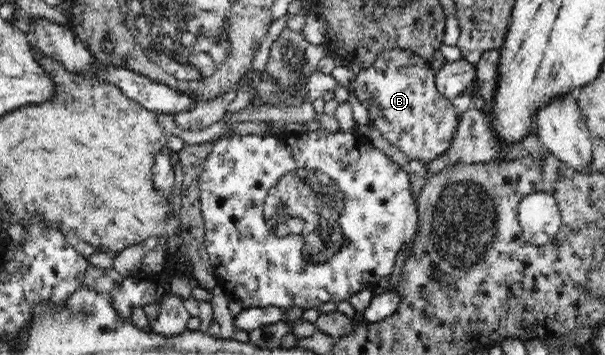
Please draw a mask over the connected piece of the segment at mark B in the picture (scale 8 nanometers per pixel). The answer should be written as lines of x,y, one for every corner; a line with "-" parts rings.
384,49
367,67
355,73
351,92
369,110
373,128
410,160
433,163
448,152
458,134
460,117
452,101
437,87
437,72
411,49

